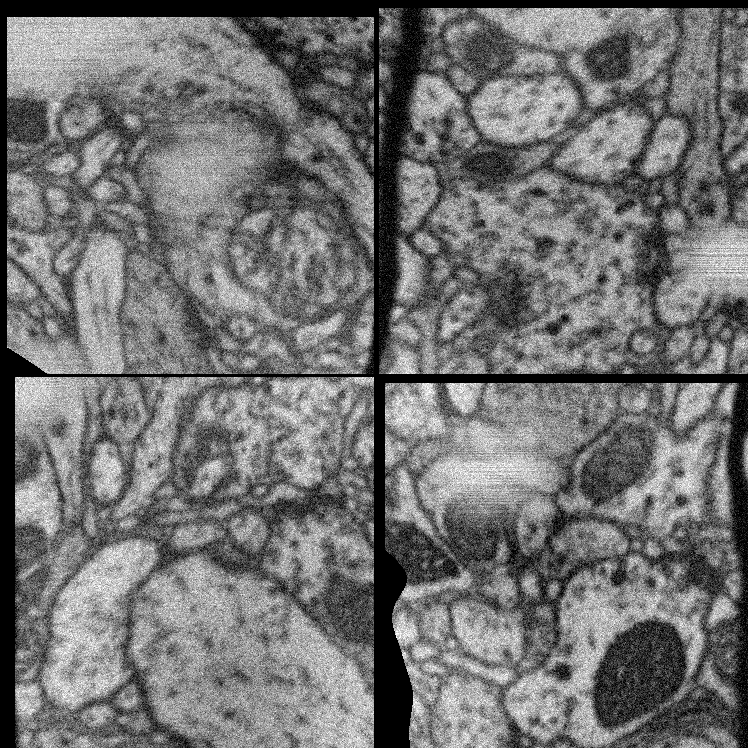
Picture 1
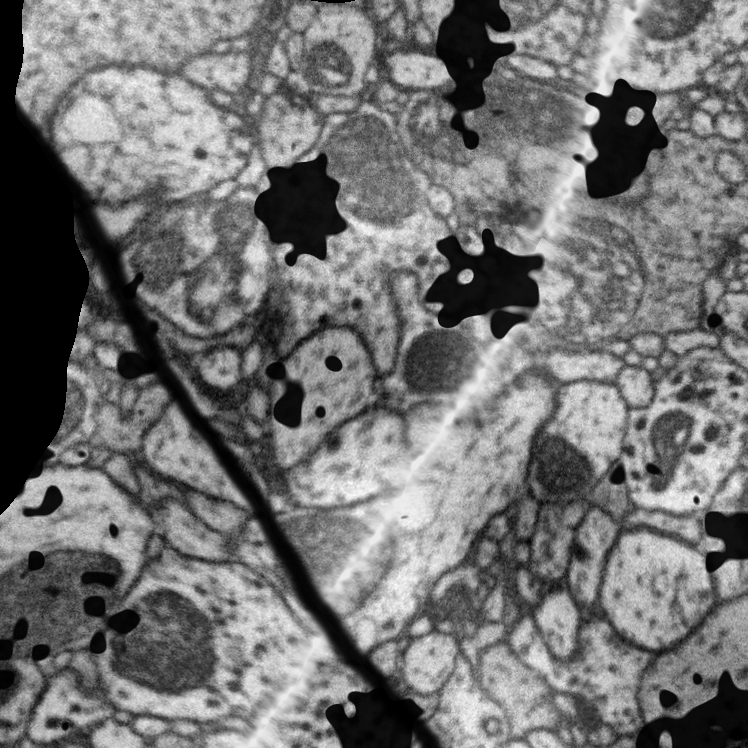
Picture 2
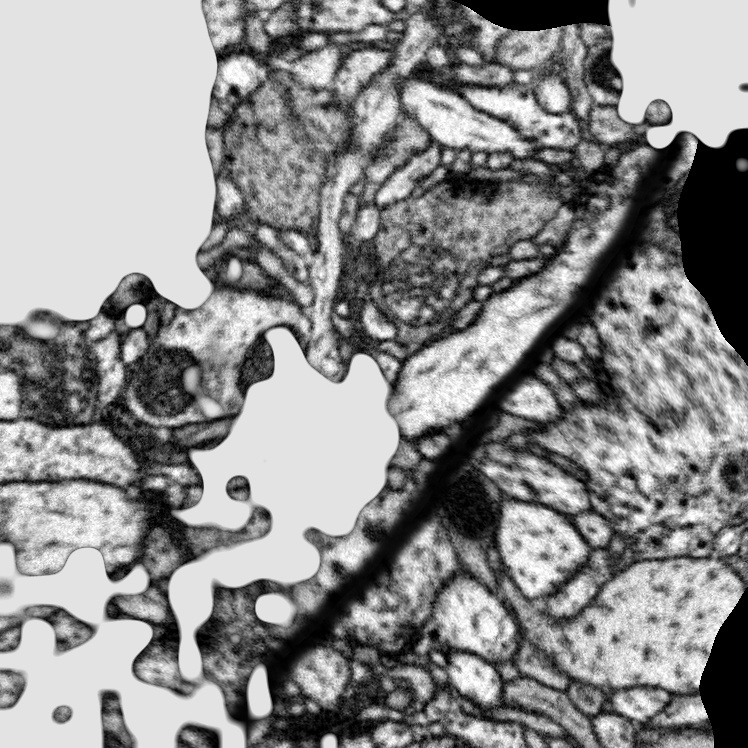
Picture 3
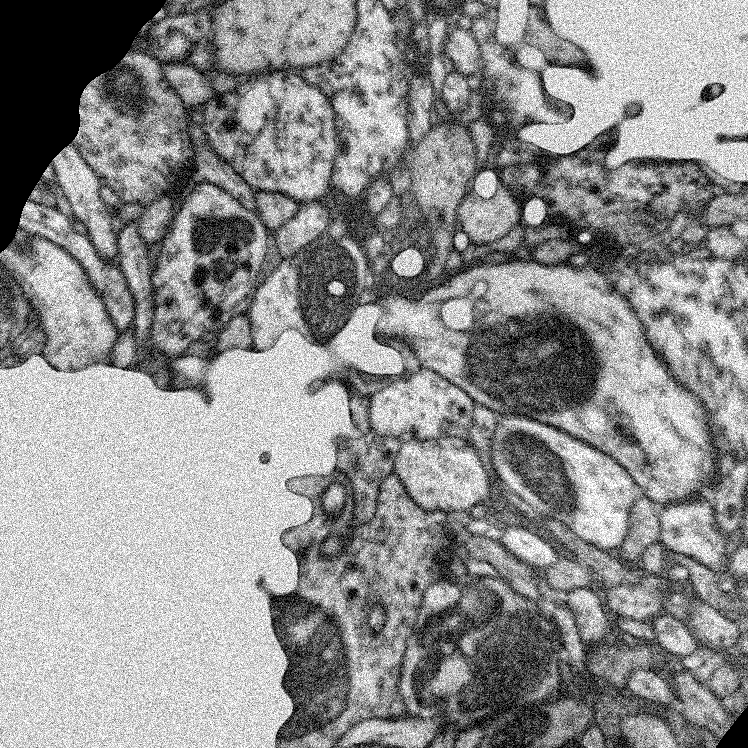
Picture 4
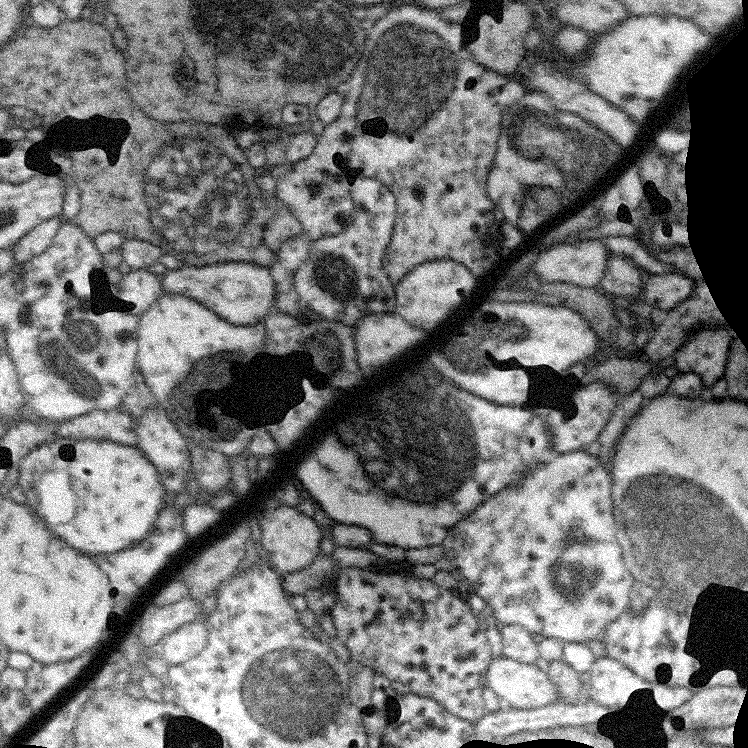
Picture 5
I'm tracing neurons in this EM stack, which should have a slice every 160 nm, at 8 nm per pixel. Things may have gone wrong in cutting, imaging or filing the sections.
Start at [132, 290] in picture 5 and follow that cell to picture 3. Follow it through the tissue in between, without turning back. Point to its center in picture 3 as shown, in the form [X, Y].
[521, 395]

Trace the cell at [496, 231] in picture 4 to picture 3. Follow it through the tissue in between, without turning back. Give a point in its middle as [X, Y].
[323, 673]

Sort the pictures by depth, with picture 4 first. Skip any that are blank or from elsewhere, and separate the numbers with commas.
4, 5, 2, 1, 3

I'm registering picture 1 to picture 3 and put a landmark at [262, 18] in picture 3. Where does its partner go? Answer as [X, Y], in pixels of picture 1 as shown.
[432, 419]

